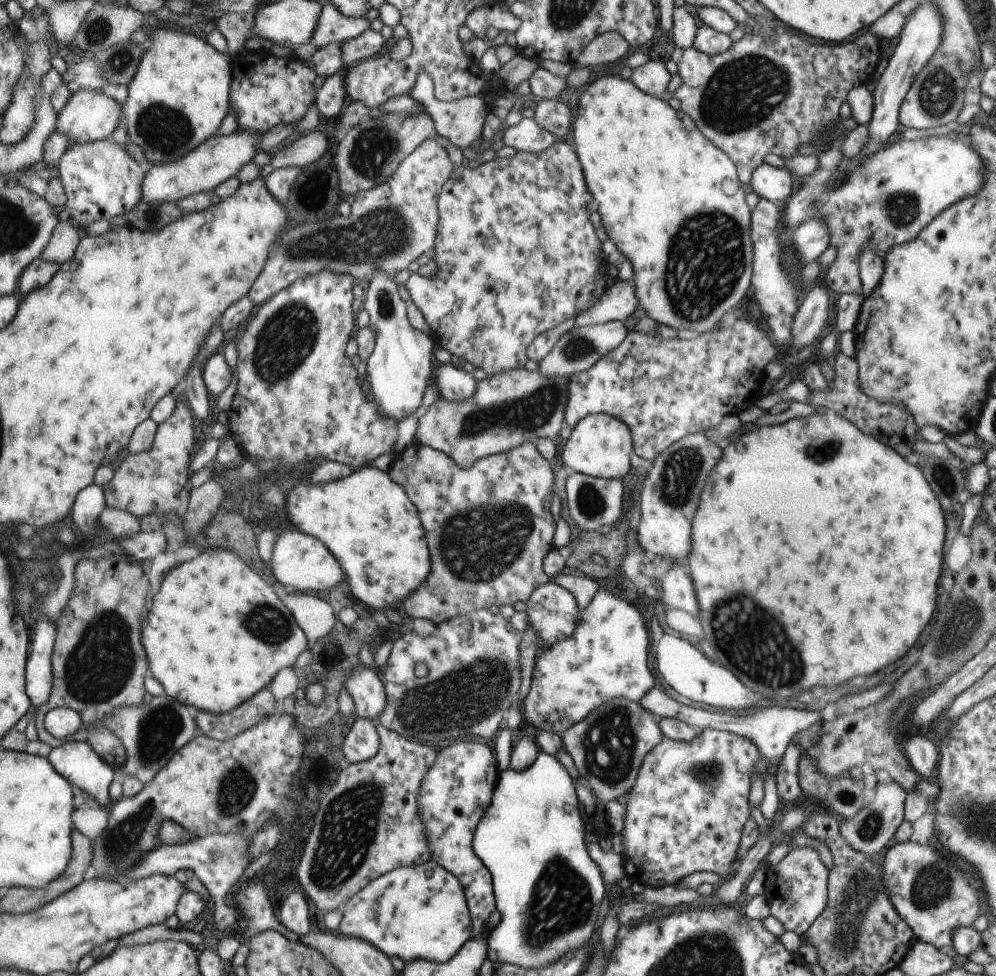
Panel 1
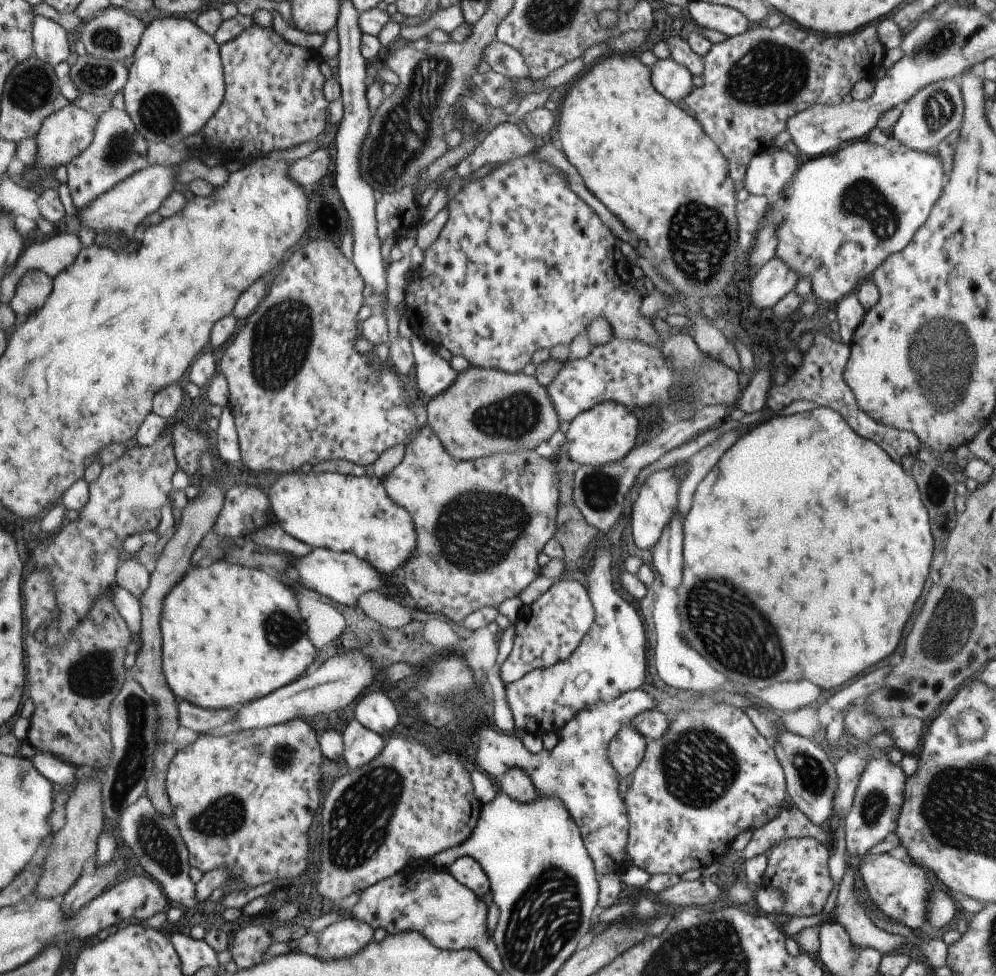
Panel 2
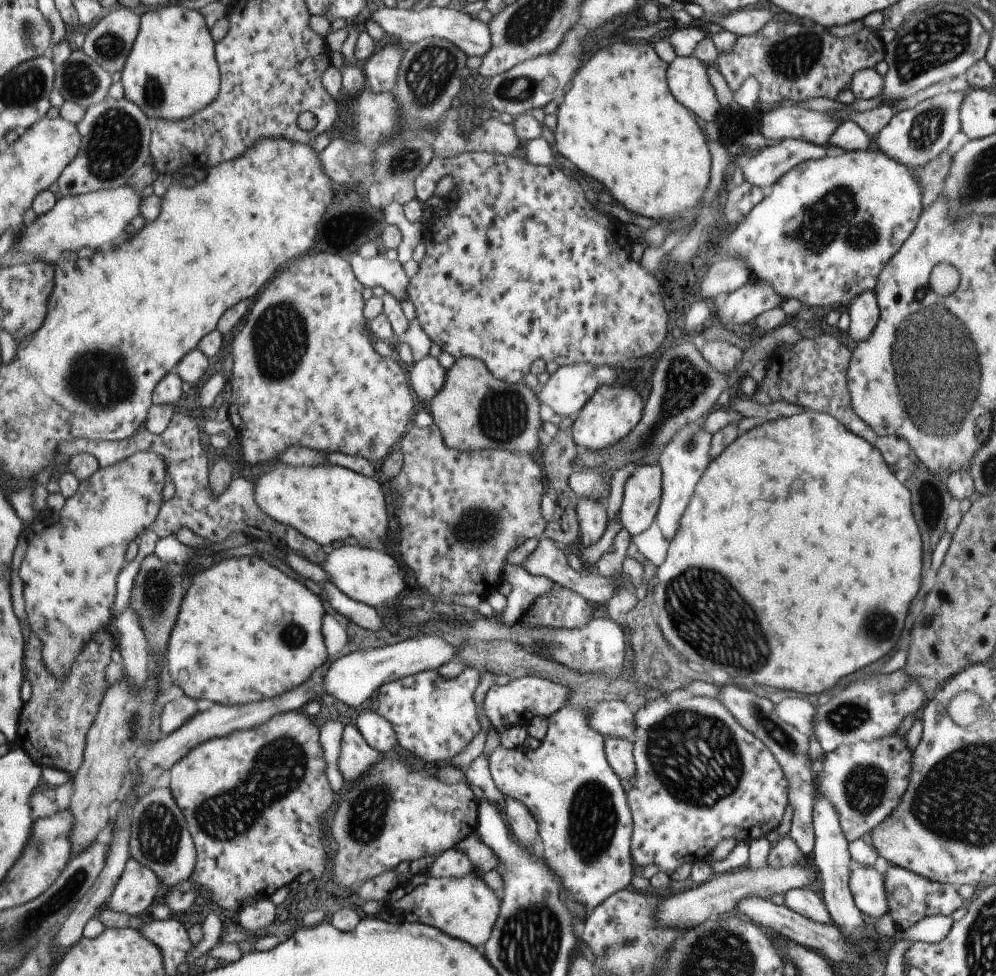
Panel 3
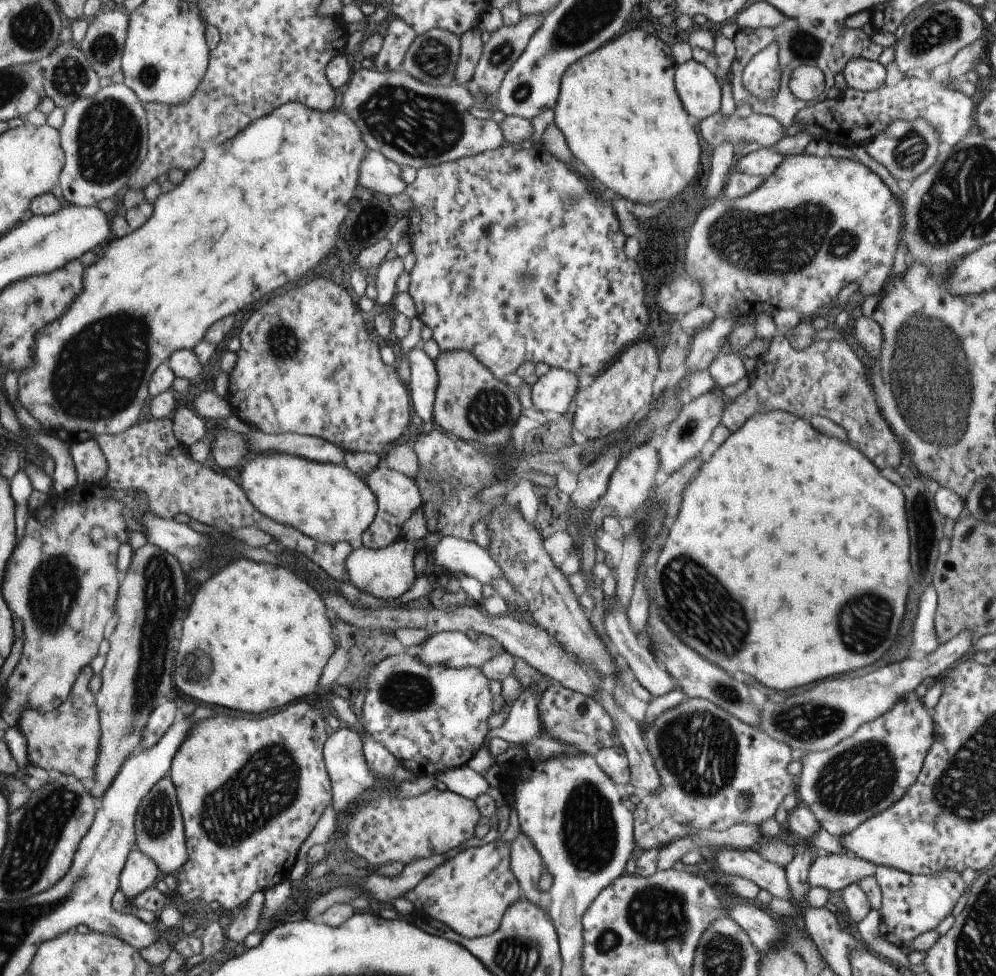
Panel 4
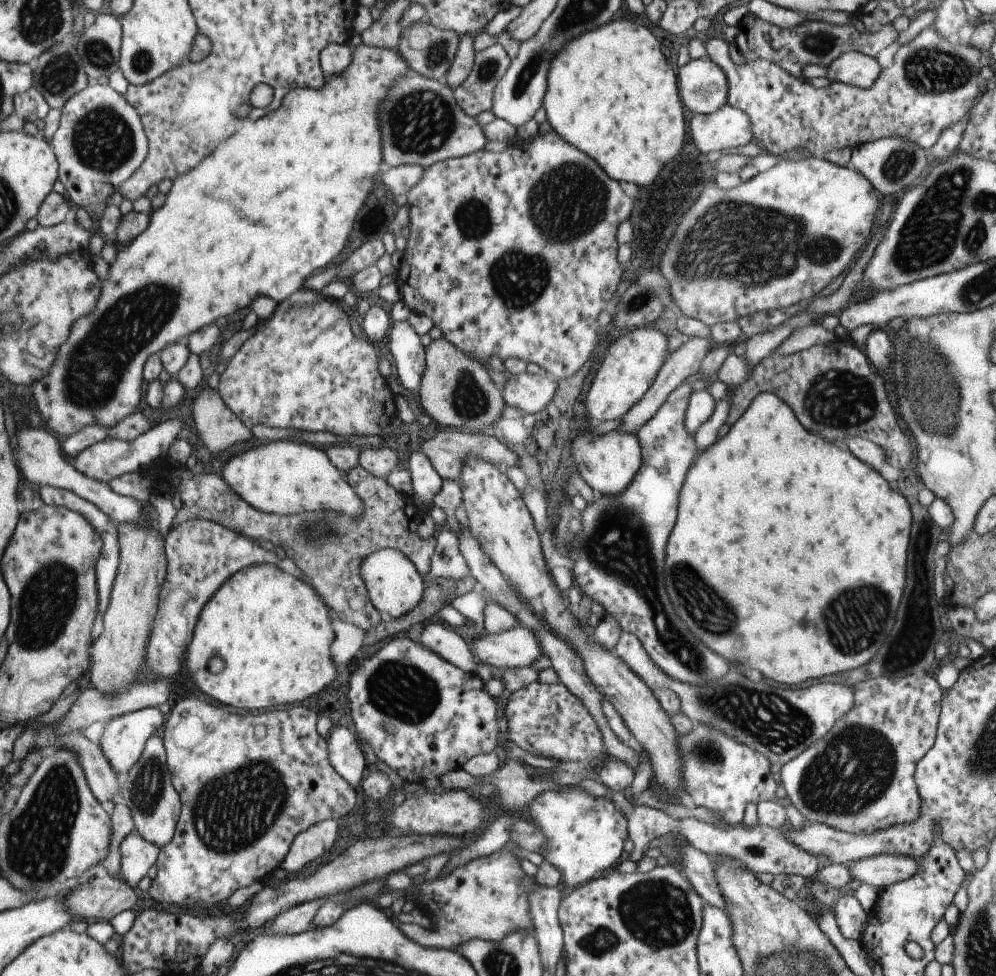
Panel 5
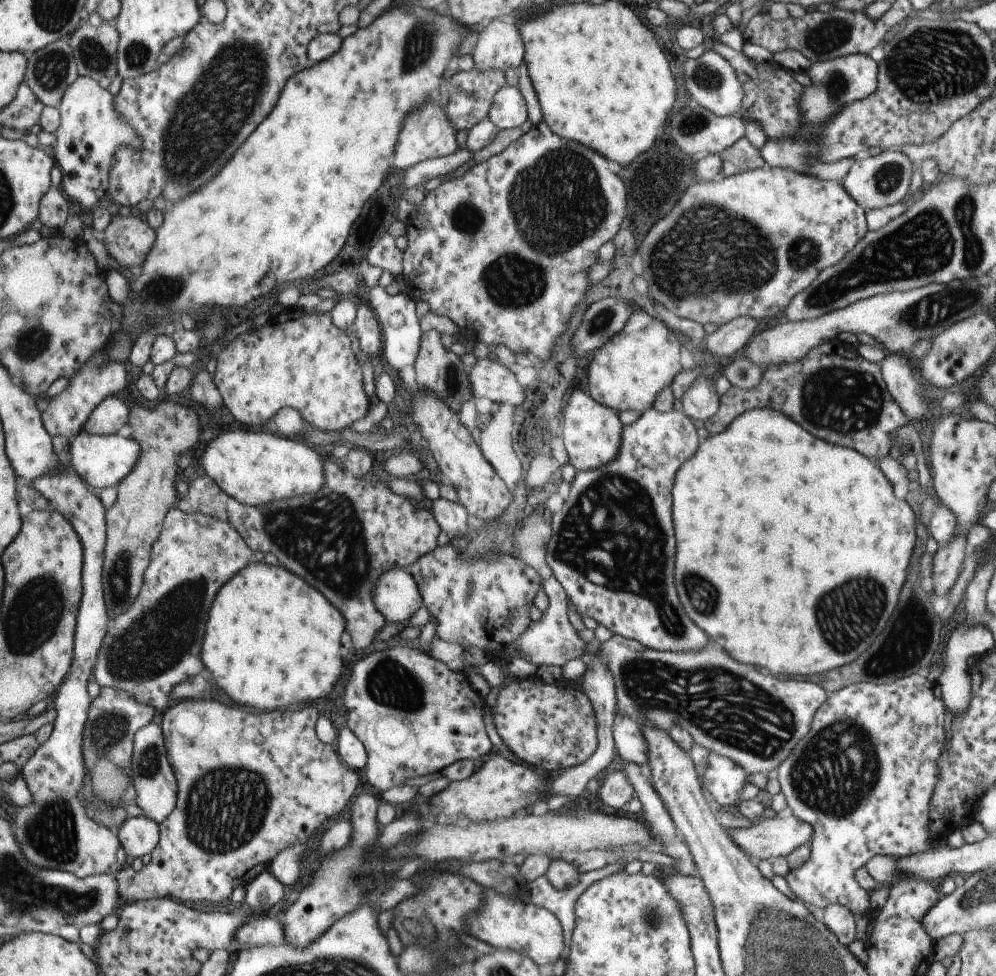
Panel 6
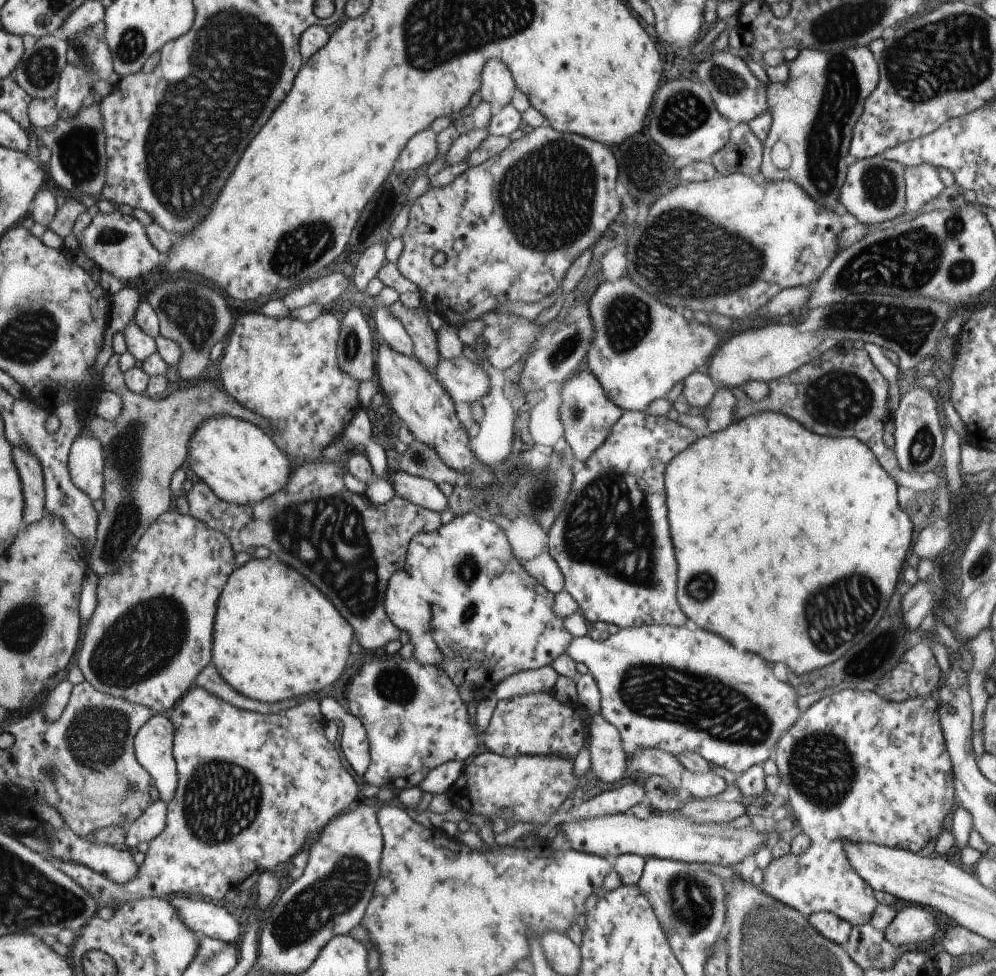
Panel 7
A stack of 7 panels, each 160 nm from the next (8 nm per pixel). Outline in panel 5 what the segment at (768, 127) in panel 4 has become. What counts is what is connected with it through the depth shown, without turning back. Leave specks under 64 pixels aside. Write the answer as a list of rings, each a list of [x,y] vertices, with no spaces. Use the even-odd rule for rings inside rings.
[[[724,105],[712,114],[687,114],[689,137],[701,153],[745,146],[753,139],[753,126],[741,110]]]

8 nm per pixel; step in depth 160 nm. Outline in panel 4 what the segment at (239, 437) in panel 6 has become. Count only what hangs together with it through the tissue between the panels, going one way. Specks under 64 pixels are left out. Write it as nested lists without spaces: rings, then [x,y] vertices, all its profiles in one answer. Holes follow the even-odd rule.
[[[277,451],[269,452],[269,456],[258,455],[255,458],[251,458],[243,468],[238,472],[239,484],[242,488],[243,494],[247,497],[247,500],[256,508],[261,514],[264,514],[267,518],[278,522],[280,525],[293,527],[299,530],[309,538],[318,540],[319,542],[332,543],[337,541],[348,541],[353,549],[361,547],[360,536],[367,530],[373,522],[376,516],[376,500],[374,494],[369,490],[369,487],[362,481],[363,477],[354,475],[350,470],[347,470],[345,466],[333,465],[330,463],[319,463],[310,459],[305,459],[299,456],[292,456],[286,453],[278,453]]]

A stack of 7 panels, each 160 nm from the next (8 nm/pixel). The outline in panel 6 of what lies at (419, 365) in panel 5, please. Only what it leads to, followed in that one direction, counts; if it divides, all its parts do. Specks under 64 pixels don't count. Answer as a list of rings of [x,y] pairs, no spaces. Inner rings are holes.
[[[379,285],[369,289],[367,298],[367,303],[373,309],[380,326],[383,358],[386,358],[386,362],[389,363],[389,366],[392,366],[394,372],[398,372],[401,368],[407,368],[411,364],[413,365],[418,353],[421,334],[414,311],[416,301],[403,292],[399,295],[391,296],[387,294],[383,287],[379,288]]]

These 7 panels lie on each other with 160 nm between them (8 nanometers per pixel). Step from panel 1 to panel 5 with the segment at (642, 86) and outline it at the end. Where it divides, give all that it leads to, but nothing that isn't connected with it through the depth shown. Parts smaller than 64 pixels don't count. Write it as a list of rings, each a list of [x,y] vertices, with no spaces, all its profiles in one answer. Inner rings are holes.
[[[708,58],[691,59],[677,68],[677,86],[687,114],[712,114],[726,105],[725,74]]]

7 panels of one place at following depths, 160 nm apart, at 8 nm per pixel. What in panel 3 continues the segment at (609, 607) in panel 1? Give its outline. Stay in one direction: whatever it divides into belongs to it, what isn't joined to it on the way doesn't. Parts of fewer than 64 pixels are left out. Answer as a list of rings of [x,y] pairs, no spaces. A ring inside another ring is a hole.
[[[578,496],[577,502],[577,525],[581,535],[581,543],[587,546],[593,546],[599,542],[601,536],[606,531],[606,502],[604,500],[589,500]],[[533,676],[517,678],[505,685],[496,683],[489,686],[489,690],[483,696],[483,712],[487,722],[497,733],[503,732],[510,725],[529,726],[529,720],[533,716],[541,716],[548,720],[551,714],[565,704],[569,688],[557,682],[549,682],[545,678],[534,678]]]

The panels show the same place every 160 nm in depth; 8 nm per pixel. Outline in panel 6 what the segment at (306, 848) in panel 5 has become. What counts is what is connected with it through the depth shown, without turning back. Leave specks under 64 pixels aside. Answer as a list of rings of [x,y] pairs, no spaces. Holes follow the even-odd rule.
[[[297,840],[295,844],[288,845],[285,852],[277,853],[277,856],[266,869],[285,889],[289,888],[299,876],[299,860],[301,860],[301,854],[304,852],[305,842]]]

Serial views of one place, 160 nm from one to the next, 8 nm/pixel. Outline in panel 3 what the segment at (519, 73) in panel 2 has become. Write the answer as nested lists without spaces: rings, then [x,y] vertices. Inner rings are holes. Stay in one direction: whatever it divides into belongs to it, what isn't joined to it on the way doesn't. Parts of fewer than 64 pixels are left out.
[[[378,6],[371,8],[369,21],[378,24],[385,36],[389,38],[400,39],[405,43],[415,43],[428,37],[436,37],[447,40],[447,42],[459,48],[467,57],[483,58],[487,54],[487,50],[491,48],[491,34],[489,34],[487,24],[479,22],[469,14],[449,8],[432,7],[419,12],[412,12],[411,10]]]

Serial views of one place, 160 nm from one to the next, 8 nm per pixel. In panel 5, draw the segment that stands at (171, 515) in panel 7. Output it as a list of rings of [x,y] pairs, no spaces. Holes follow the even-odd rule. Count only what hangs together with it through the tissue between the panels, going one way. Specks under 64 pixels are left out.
[[[201,518],[183,522],[174,519],[167,532],[165,552],[167,574],[163,580],[162,593],[159,594],[158,613],[151,626],[153,632],[145,646],[147,670],[144,678],[148,680],[170,678],[181,668],[181,660],[187,644],[191,642],[191,634],[201,608],[227,578],[249,566],[277,566],[286,557],[284,554],[278,557],[276,551],[271,553],[252,539]]]

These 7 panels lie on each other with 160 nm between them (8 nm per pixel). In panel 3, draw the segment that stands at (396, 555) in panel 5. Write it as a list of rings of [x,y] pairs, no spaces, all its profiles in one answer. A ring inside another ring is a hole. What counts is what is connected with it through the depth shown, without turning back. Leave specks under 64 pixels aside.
[[[341,543],[327,548],[325,560],[317,564],[329,578],[329,582],[349,599],[367,606],[379,608],[391,604],[405,591],[399,564],[383,550],[365,548],[363,545]]]

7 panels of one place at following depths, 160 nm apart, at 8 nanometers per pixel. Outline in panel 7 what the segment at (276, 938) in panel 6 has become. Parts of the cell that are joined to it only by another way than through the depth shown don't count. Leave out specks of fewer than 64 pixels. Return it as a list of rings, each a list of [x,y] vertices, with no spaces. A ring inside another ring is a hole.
[[[174,895],[168,901],[174,907],[175,914],[195,936],[201,934],[212,939],[237,944],[239,924],[230,917],[225,908],[216,906],[212,901],[193,900],[191,896],[186,898]]]

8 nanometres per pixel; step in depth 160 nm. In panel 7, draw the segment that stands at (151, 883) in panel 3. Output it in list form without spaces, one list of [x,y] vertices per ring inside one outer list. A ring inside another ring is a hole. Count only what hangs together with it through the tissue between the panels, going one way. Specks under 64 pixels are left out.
[[[152,799],[142,813],[126,828],[124,847],[136,846],[139,842],[149,842],[166,825],[166,804],[161,799]]]

